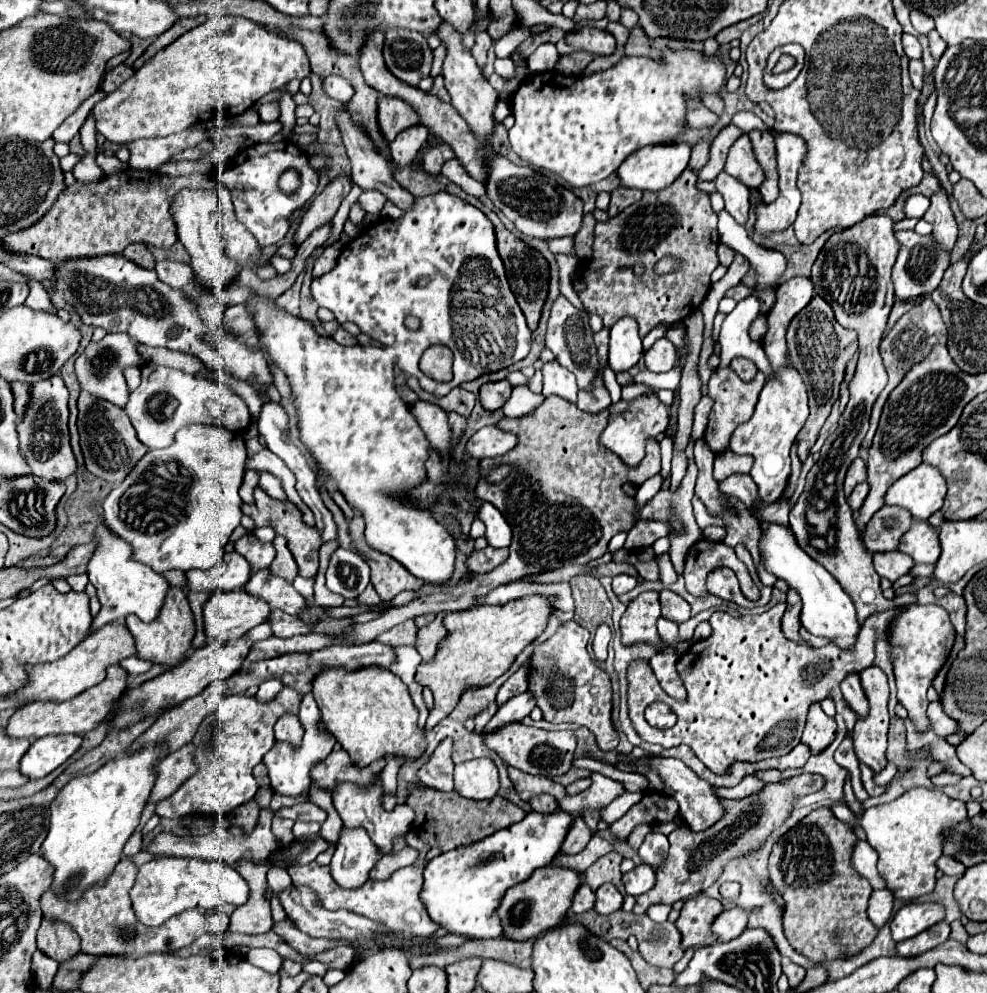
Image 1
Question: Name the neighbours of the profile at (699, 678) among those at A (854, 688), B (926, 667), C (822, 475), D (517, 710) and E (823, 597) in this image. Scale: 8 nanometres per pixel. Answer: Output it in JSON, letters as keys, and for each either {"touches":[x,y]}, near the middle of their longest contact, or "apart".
{"A":{"touches":[844,679]},"B":{"touches":[891,622]},"C":{"touches":[879,612]},"D":"apart","E":{"touches":[853,646]}}

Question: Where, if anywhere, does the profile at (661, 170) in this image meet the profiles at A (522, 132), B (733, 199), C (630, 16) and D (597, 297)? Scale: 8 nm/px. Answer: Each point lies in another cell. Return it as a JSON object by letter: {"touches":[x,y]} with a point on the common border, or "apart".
{"A":{"touches":[640,148]},"B":"apart","C":"apart","D":{"touches":[668,185]}}

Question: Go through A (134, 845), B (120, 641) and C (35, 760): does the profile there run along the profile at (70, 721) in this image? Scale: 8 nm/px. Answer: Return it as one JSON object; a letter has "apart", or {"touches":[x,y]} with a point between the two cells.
{"A":"apart","B":{"touches":[77,694]},"C":{"touches":[59,734]}}

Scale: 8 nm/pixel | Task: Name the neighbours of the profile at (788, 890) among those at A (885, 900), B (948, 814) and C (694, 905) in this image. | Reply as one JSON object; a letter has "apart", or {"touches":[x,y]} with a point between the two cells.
{"A":{"touches":[867,912]},"B":{"touches":[836,816]},"C":"apart"}

